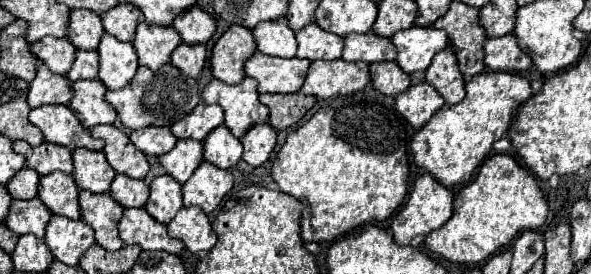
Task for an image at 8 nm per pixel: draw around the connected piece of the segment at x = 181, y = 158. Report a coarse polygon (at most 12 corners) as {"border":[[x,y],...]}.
{"border":[[179,139],[159,157],[165,171],[181,185],[201,157],[201,141]]}

